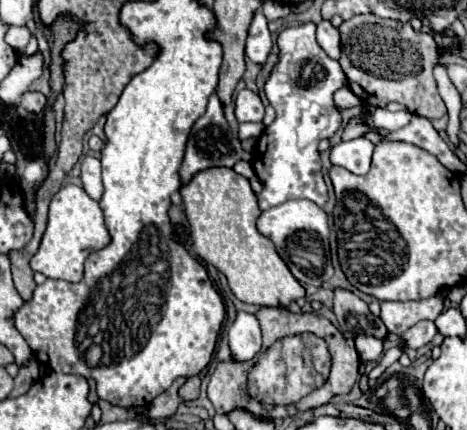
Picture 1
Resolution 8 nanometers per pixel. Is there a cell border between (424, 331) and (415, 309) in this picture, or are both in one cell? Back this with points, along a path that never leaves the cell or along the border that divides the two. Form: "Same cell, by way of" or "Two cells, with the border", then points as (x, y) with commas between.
Two cells, with the border (389, 333), (402, 335), (406, 330), (409, 330), (410, 328), (412, 328), (412, 326), (414, 326), (414, 324), (417, 324), (422, 320), (434, 321)

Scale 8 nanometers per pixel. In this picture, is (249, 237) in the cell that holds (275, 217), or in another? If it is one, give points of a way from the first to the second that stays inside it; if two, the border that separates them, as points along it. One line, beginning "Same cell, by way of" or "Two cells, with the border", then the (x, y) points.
Two cells, with the border (261, 211), (260, 217), (256, 222), (260, 234), (263, 234), (274, 243), (276, 252), (284, 260), (292, 276), (301, 285), (305, 286)

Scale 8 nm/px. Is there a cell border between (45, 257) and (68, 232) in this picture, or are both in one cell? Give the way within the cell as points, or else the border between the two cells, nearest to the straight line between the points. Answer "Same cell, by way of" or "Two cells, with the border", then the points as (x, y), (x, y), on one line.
Same cell, by way of (59, 244)

